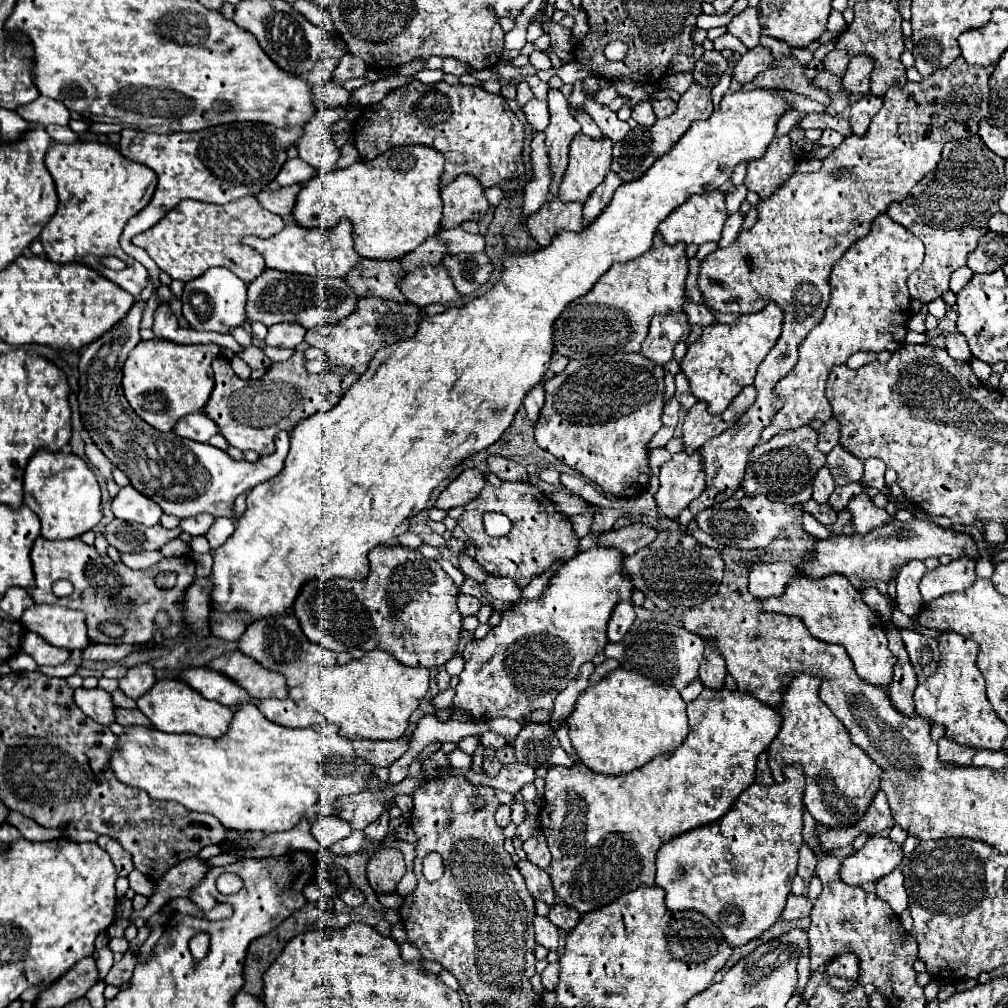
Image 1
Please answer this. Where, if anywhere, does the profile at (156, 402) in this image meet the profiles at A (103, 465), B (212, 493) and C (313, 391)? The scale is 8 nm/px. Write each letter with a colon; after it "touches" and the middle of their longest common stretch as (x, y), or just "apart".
A: apart
B: touches (128, 400)
C: touches (213, 382)

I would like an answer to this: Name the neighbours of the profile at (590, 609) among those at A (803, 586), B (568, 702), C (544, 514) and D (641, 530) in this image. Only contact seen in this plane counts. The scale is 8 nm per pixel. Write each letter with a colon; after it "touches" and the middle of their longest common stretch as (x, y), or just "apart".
A: apart
B: touches (568, 682)
C: touches (572, 557)
D: touches (612, 547)

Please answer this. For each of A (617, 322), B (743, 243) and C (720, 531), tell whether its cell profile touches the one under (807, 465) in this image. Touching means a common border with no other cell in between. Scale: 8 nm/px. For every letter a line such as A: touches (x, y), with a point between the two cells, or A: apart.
A: apart
B: touches (747, 461)
C: touches (774, 501)

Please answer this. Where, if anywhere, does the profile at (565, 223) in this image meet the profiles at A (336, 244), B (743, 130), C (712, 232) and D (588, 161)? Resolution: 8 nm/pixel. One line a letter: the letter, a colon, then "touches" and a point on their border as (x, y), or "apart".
A: apart
B: touches (558, 234)
C: apart
D: touches (569, 202)

